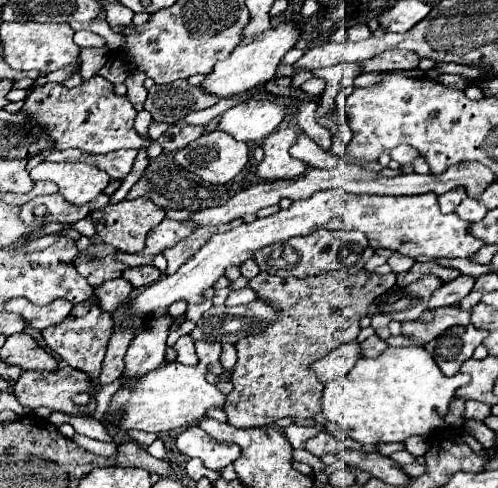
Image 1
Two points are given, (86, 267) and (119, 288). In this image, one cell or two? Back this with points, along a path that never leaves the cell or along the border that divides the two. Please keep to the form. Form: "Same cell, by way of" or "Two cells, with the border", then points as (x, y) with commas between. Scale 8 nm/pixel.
Two cells, with the border (95, 288), (99, 287), (100, 285), (103, 285), (104, 283), (106, 283), (106, 281), (111, 281), (112, 279), (119, 279), (120, 277), (122, 277)

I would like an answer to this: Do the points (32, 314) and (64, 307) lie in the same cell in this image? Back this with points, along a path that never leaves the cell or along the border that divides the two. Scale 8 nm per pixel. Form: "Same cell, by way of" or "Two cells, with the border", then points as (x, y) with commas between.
Same cell, by way of (48, 316)

